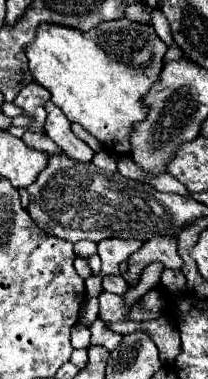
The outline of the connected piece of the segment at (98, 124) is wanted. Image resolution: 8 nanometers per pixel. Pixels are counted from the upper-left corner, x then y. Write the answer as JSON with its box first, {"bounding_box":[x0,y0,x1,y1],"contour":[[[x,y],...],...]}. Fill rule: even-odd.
{"bounding_box":[24,18,168,156],"contour":[[[126,18],[102,22],[98,24],[98,28],[90,28],[88,32],[78,32],[74,28],[66,28],[58,24],[40,24],[36,28],[34,42],[24,48],[34,82],[50,90],[52,102],[66,114],[66,118],[70,122],[84,126],[108,150],[112,150],[112,154],[120,154],[120,156],[130,152],[128,136],[130,136],[132,124],[146,118],[142,96],[158,80],[166,50],[168,50],[166,44],[156,36],[152,26],[134,24]]]}

